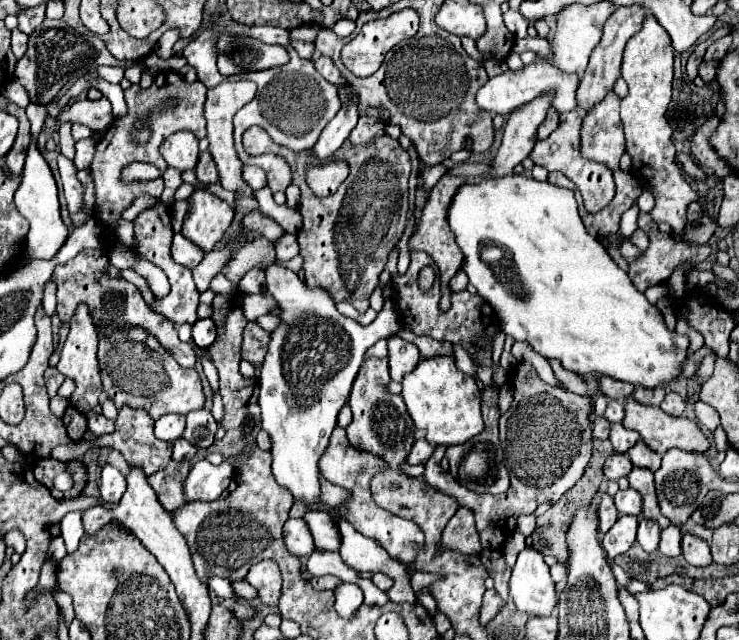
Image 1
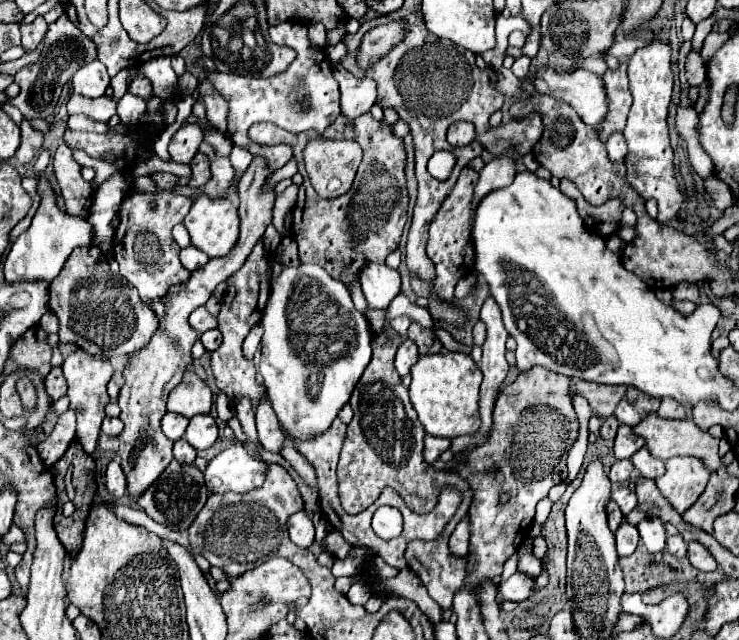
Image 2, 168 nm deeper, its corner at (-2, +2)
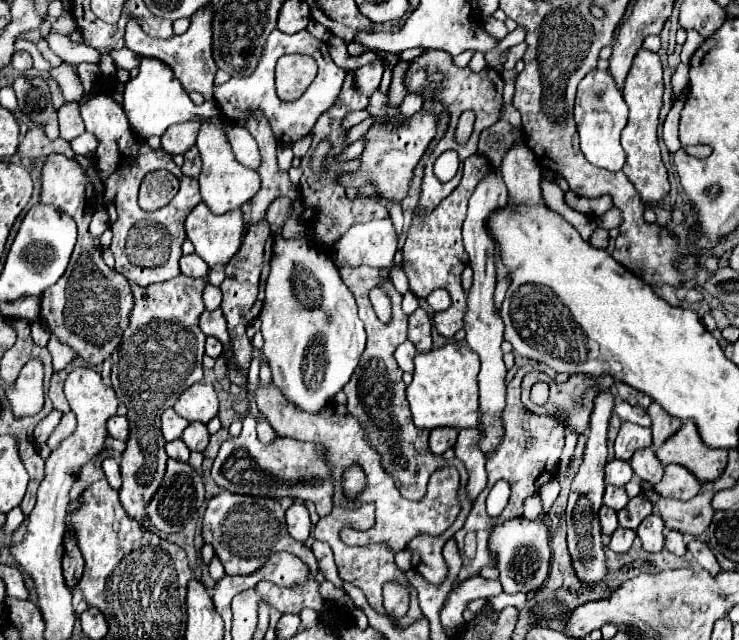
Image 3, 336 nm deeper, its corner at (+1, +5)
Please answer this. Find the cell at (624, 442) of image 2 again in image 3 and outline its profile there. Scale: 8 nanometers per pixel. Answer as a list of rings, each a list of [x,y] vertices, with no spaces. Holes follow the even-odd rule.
[[[622,422],[622,428],[618,432],[618,438],[614,442],[616,458],[628,460],[636,450],[652,446],[652,434],[650,428],[642,428],[630,422]]]

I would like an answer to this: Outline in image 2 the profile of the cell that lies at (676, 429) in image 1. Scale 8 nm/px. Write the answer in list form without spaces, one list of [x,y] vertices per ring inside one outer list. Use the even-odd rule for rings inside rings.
[[[653,413],[653,415],[643,417],[643,421],[633,427],[633,431],[647,441],[647,449],[651,451],[651,455],[661,459],[661,461],[667,461],[667,459],[677,457],[677,455],[691,455],[691,457],[697,457],[709,471],[717,471],[721,465],[719,439],[709,435],[709,431],[697,427],[691,419],[673,421],[673,419],[661,419]]]

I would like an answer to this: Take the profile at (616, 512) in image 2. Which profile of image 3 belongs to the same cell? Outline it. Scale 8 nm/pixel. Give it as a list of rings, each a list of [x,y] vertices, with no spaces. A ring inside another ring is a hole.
[[[602,506],[600,508],[600,524],[602,524],[602,534],[610,536],[616,528],[618,528],[618,518],[616,518],[616,510]]]

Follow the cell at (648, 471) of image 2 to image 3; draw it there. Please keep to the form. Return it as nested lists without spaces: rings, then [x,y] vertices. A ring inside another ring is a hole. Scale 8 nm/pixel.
[[[644,448],[644,450],[634,452],[634,456],[630,458],[630,464],[632,464],[634,474],[636,474],[640,480],[646,480],[646,482],[650,482],[650,484],[656,484],[656,482],[662,480],[664,466],[662,466],[662,462],[656,458],[656,454],[652,452],[652,448]]]

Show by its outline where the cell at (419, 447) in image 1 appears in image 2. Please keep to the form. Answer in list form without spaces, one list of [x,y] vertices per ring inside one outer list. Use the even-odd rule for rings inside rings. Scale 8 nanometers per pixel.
[[[435,353],[419,357],[415,367],[411,369],[411,403],[417,411],[417,417],[425,431],[435,437],[425,439],[425,461],[435,463],[443,451],[451,447],[453,437],[459,435],[471,435],[477,433],[477,427],[481,425],[479,419],[479,385],[481,385],[481,369],[475,365],[471,355],[467,353]],[[437,437],[449,437],[449,439],[437,439]]]

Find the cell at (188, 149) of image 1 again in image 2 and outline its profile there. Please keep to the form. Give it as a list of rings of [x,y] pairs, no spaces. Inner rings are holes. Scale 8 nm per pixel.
[[[181,125],[181,129],[173,135],[169,143],[169,155],[177,163],[189,163],[195,153],[199,151],[199,145],[203,141],[203,131],[199,125]]]

